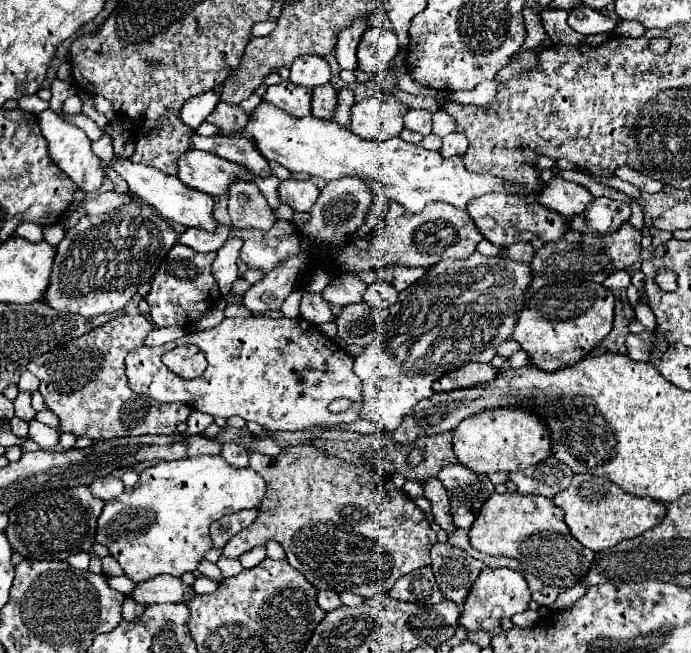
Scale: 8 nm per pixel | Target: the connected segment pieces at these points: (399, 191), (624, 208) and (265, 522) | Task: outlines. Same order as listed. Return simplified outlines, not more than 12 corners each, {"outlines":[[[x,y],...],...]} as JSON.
{"outlines":[[[255,108],[239,134],[267,160],[323,180],[365,178],[421,212],[503,192],[539,202],[463,156],[361,140],[333,120]],[[595,198],[583,214],[571,216],[577,232],[609,234],[629,220],[631,208]],[[251,454],[239,558],[275,540],[317,590],[387,594],[431,564],[427,514],[373,454]]]}

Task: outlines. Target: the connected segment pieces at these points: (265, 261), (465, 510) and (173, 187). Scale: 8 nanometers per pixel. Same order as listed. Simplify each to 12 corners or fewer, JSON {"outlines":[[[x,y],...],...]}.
{"outlines":[[[277,220],[267,232],[229,226],[239,258],[267,274],[297,256],[297,230]],[[461,464],[443,466],[453,524],[469,530],[485,498],[487,476]],[[127,158],[115,170],[165,220],[215,232],[215,198]]]}

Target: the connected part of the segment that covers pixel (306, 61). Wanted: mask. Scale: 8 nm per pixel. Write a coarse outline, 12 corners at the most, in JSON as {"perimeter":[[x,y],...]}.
{"perimeter":[[299,56],[289,80],[297,86],[321,86],[331,80],[321,56]]}

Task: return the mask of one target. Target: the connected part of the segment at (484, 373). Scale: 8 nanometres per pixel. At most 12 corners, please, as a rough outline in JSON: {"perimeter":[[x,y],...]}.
{"perimeter":[[467,364],[433,384],[435,392],[451,392],[491,382],[493,364]]}

